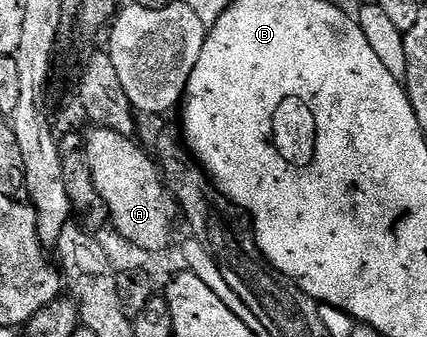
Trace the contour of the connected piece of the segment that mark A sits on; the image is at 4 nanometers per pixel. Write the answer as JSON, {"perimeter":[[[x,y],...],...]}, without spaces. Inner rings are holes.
{"perimeter":[[[91,128],[91,133],[85,134],[86,154],[88,155],[88,167],[92,171],[92,183],[96,183],[97,200],[107,204],[110,212],[109,224],[113,226],[120,235],[137,247],[145,251],[160,252],[172,245],[170,232],[174,229],[174,213],[176,217],[176,202],[166,187],[166,182],[159,170],[156,168],[156,161],[149,152],[146,153],[135,142],[135,138],[125,137],[117,134],[116,131]]]}

